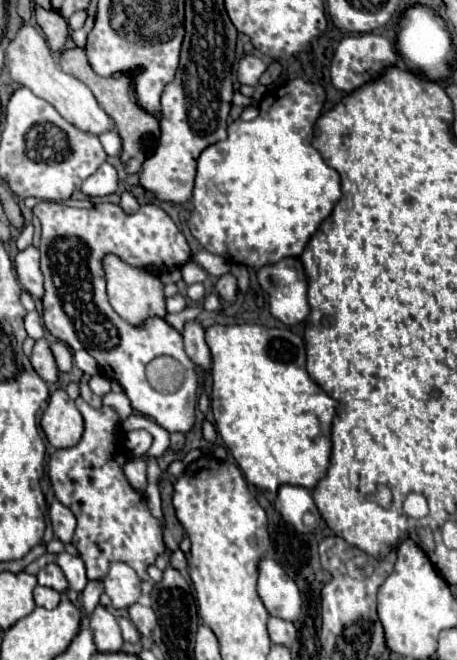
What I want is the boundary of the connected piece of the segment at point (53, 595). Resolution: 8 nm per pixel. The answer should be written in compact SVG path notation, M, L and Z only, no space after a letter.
M36 586L34 588L34 600L36 600L36 606L42 606L42 608L56 608L58 602L60 602L60 594L52 588L44 588L44 586Z

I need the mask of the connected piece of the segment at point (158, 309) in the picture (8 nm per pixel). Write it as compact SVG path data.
M106 254L102 258L102 268L106 274L106 292L108 292L108 300L112 304L112 308L130 324L138 326L142 324L148 316L166 316L166 308L164 308L164 284L160 282L158 276L150 274L144 268L136 268L126 264L122 258L114 256L114 254Z

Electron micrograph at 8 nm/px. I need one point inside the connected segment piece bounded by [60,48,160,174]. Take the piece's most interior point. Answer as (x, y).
(139, 131)

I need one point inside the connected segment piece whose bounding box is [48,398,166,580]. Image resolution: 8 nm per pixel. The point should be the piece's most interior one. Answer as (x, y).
(115, 524)

